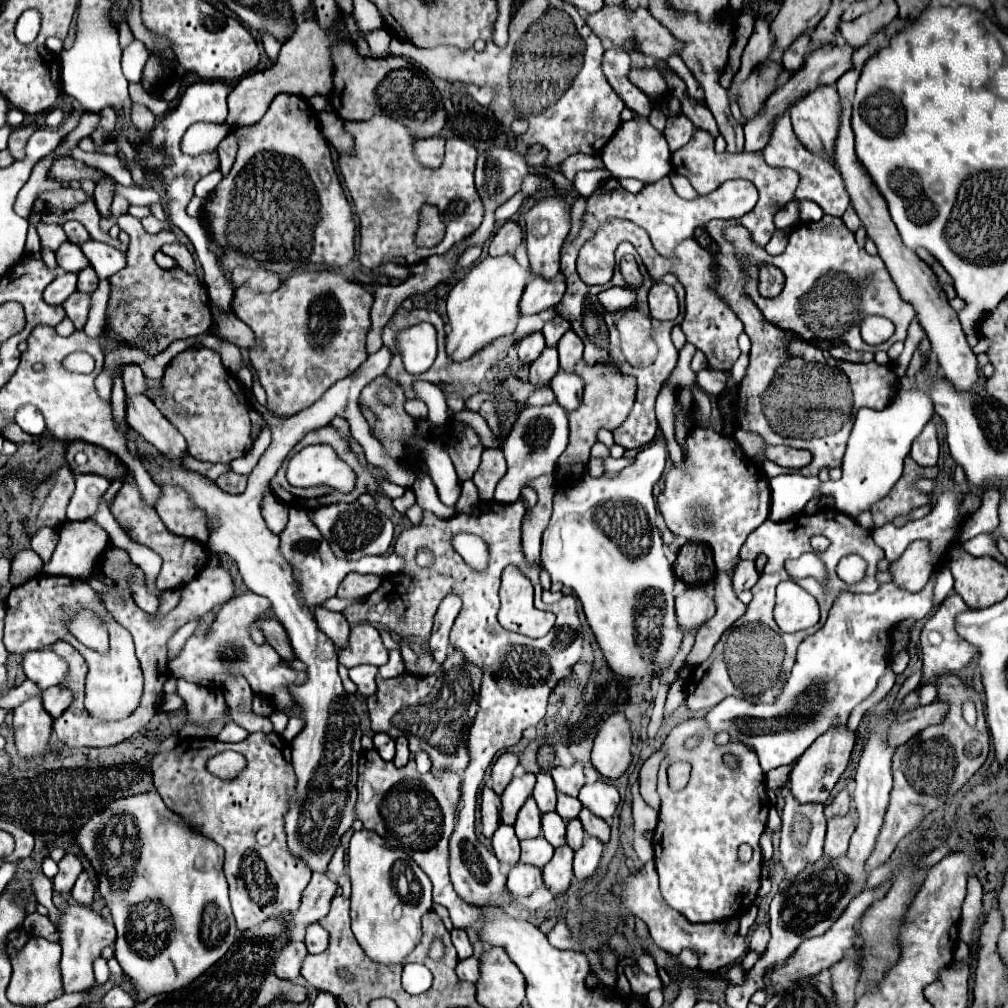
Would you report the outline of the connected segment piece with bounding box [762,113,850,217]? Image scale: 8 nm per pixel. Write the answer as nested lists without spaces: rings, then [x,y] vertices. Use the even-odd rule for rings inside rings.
[[[788,113],[776,121],[772,137],[770,137],[770,141],[768,141],[768,145],[764,147],[762,153],[764,153],[764,159],[766,159],[766,163],[770,167],[788,167],[788,169],[794,169],[800,175],[800,183],[796,187],[796,199],[816,201],[826,215],[834,215],[834,217],[842,217],[844,215],[846,207],[850,205],[850,197],[848,197],[848,193],[844,189],[840,173],[836,171],[834,165],[830,165],[830,161],[826,157],[818,157],[818,155],[810,153],[798,141],[798,137],[792,131],[792,123],[790,123],[790,115]]]

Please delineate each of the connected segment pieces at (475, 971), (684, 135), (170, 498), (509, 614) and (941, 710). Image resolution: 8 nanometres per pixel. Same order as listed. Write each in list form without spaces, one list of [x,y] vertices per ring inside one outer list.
[[[468,957],[468,959],[464,959],[464,961],[458,963],[456,973],[458,973],[458,977],[460,977],[462,981],[476,983],[478,977],[480,977],[480,969],[478,969],[478,965],[480,965],[480,961],[478,961],[476,957]]]
[[[684,115],[670,117],[666,123],[666,129],[664,129],[664,137],[672,151],[686,145],[692,139],[692,133],[694,133],[694,125]]]
[[[162,487],[162,499],[158,501],[156,511],[172,533],[200,543],[208,541],[204,511],[194,509],[190,499],[184,499],[184,491],[180,487]]]
[[[506,567],[500,585],[498,623],[508,631],[528,637],[542,637],[554,625],[554,613],[534,607],[534,589],[516,567]]]
[[[938,701],[900,715],[896,721],[892,721],[892,725],[888,729],[888,745],[890,747],[904,745],[918,731],[922,731],[926,725],[940,723],[944,719],[944,715],[946,715],[946,705],[938,703]]]

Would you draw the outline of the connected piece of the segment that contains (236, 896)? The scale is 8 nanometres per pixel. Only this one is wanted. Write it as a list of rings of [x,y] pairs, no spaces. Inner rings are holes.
[[[250,733],[246,741],[240,743],[222,743],[212,737],[204,739],[186,739],[178,741],[178,745],[166,753],[158,753],[152,759],[152,775],[154,785],[166,807],[180,815],[192,829],[210,837],[220,847],[224,847],[224,877],[230,885],[230,903],[236,925],[240,931],[248,931],[258,927],[262,921],[270,917],[278,917],[286,911],[296,911],[300,905],[300,895],[310,881],[310,867],[294,857],[286,845],[284,833],[284,813],[290,809],[290,801],[294,801],[294,769],[288,761],[290,743],[286,743],[280,735],[270,733]],[[222,751],[238,751],[246,759],[244,771],[240,771],[234,779],[220,779],[206,769],[210,757]]]

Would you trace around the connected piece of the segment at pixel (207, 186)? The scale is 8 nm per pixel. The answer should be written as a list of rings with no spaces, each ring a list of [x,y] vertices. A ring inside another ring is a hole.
[[[216,169],[198,181],[194,189],[194,195],[202,199],[206,199],[222,178],[223,176],[221,171]]]

